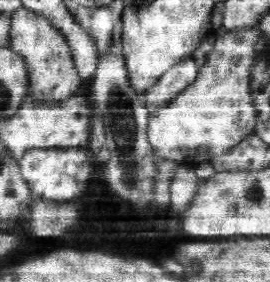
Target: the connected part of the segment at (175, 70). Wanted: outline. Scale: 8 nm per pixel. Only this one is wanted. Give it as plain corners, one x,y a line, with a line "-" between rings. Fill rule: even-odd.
192,55
173,64
165,74
148,90
146,94
146,108
155,111
161,102
175,98
181,88
191,84
199,72
199,65

